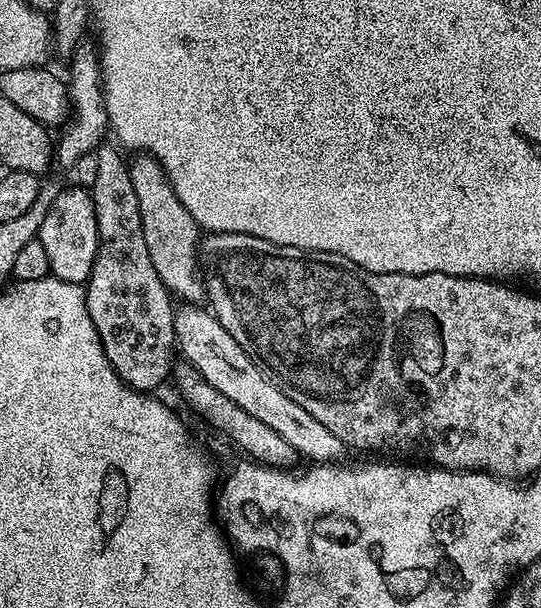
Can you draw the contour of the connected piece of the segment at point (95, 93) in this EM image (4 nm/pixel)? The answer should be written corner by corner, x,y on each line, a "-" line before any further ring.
89,40
80,42
69,62
67,90
70,94
71,118
63,129
64,134
55,143
55,163
63,170
69,170
83,156
93,153
105,141
104,136
109,131
107,108
103,102
101,55
97,45

